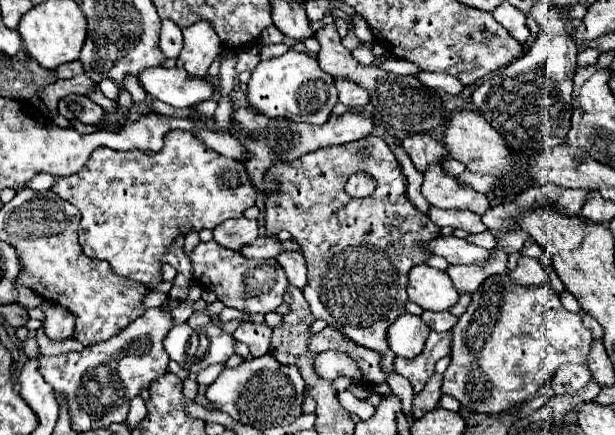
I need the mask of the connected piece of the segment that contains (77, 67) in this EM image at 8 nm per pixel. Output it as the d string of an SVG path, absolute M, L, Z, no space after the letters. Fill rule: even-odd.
M78 60L60 64L60 66L54 70L56 78L72 78L72 76L76 76L76 74L80 74L80 72L84 72L84 70L82 70L82 64L80 64Z

